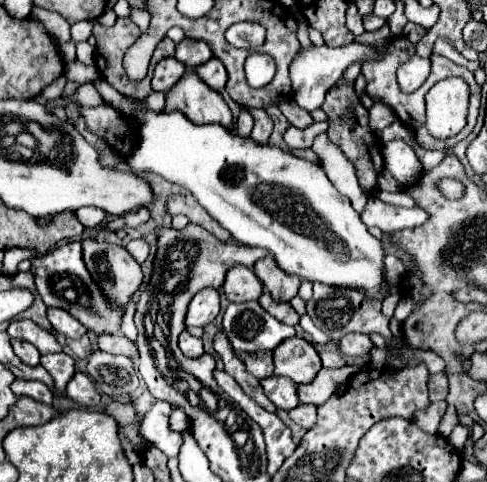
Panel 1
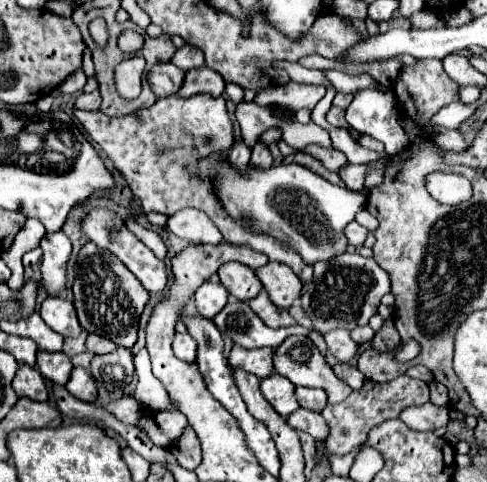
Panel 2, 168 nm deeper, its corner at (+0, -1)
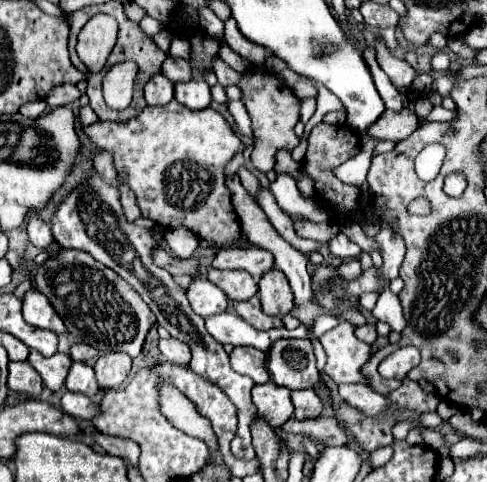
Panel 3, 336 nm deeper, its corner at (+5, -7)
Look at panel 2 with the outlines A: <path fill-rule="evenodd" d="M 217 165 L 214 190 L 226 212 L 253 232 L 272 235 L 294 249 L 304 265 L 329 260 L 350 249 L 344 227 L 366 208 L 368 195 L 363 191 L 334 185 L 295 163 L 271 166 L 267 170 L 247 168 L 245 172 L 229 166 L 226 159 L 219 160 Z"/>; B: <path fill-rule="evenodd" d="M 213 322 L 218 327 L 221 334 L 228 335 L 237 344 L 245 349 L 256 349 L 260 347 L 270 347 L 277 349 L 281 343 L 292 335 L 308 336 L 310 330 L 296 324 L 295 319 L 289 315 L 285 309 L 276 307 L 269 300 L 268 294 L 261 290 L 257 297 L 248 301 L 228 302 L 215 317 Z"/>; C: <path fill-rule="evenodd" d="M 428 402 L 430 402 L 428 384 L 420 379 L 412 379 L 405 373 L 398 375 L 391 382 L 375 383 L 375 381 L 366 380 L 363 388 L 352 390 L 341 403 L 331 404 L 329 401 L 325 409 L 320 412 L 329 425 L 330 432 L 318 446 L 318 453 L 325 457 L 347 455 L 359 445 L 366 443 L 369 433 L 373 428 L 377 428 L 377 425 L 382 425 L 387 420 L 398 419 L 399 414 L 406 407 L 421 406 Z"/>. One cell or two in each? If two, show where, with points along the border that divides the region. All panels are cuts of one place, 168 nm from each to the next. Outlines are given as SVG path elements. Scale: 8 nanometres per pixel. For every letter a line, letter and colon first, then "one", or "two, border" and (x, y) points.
A: one
B: two, border (246, 302), (251, 310), (269, 326), (278, 327), (295, 324)
C: one

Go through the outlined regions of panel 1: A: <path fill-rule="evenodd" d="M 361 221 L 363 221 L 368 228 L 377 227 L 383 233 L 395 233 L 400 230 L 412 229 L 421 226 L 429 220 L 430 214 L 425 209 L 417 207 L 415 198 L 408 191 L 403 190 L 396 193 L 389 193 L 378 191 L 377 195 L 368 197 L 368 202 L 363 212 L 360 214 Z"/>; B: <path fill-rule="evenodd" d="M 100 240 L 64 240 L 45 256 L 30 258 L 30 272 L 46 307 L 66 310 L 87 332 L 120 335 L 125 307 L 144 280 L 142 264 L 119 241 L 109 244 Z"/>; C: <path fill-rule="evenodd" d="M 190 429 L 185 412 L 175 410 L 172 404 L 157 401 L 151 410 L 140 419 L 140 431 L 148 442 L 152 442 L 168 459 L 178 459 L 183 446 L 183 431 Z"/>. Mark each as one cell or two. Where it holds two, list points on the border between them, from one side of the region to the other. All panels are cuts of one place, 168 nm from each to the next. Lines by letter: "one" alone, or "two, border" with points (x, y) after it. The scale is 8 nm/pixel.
A: two, border (375, 196), (388, 203), (401, 206), (416, 205)
B: two, border (80, 241), (82, 260), (88, 272), (111, 300), (116, 300), (124, 307)
C: two, border (175, 410), (170, 415), (169, 424), (176, 431), (182, 432)

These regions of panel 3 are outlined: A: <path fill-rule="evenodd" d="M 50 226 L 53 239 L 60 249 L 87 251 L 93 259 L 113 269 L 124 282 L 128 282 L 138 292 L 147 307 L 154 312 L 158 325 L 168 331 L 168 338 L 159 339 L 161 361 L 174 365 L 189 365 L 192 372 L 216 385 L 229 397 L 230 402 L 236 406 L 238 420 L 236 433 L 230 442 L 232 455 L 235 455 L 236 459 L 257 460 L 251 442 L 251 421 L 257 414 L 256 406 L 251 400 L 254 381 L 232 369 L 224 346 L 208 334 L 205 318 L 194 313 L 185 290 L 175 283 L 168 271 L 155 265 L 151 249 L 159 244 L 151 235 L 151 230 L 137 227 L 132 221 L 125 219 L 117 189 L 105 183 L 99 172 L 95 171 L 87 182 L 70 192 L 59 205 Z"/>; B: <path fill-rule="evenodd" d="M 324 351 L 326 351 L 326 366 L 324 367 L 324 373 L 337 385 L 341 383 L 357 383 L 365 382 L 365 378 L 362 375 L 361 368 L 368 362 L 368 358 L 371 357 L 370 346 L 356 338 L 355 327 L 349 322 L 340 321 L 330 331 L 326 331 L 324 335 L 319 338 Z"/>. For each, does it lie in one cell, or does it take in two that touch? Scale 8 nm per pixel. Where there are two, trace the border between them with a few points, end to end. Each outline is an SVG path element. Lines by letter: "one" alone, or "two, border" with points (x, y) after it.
A: two, border (169, 336), (171, 335), (181, 340), (188, 346), (190, 350), (189, 364)
B: one

